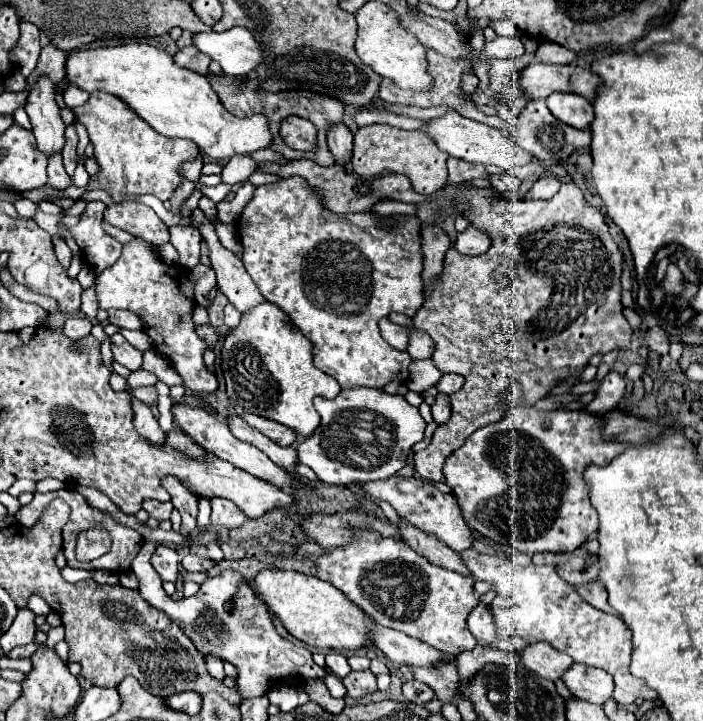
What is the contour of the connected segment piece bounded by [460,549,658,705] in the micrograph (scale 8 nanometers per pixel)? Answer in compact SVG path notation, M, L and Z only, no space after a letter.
M466 549L460 553L466 567L470 569L472 565L472 575L476 579L488 581L492 583L494 591L496 591L496 599L490 605L490 611L494 615L494 623L496 623L496 635L498 639L510 639L510 637L520 637L528 643L534 641L548 641L554 649L568 653L574 663L584 663L590 667L598 667L604 669L606 673L610 673L614 677L614 699L620 705L630 705L634 703L638 697L642 699L658 699L656 691L644 687L644 683L640 683L640 679L632 677L628 667L630 667L630 657L632 657L632 643L630 643L630 631L628 627L624 627L622 619L618 615L610 615L610 613L602 613L598 609L594 609L592 605L588 605L584 599L580 599L580 595L574 591L572 585L568 585L566 581L562 581L556 573L556 569L552 565L528 565L528 567L518 567L514 565L510 559L504 557L496 557L496 555L484 555L478 553L474 549Z

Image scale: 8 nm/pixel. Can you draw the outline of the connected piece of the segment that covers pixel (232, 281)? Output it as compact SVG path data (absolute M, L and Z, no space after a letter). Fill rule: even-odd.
M198 207L190 211L190 219L192 227L200 231L202 239L208 245L210 265L216 273L218 289L228 297L228 301L232 301L240 313L254 307L256 303L262 303L264 297L258 293L258 287L252 283L250 275L246 273L242 259L238 259L232 251L222 247L214 223Z

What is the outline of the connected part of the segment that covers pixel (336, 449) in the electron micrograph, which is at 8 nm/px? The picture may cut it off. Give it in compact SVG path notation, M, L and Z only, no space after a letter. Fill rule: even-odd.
M368 387L342 389L334 399L316 397L314 407L322 421L312 435L304 437L302 443L296 443L296 453L298 453L298 461L302 465L308 465L316 473L316 477L324 483L352 485L352 483L388 479L406 465L412 445L422 441L424 437L426 421L422 419L418 409L412 407L402 395L388 395L382 389L368 389Z

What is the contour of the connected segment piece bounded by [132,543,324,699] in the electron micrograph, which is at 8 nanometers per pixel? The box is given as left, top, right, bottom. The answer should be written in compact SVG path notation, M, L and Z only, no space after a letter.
M144 543L132 561L132 573L138 577L138 591L142 599L164 611L196 645L204 659L214 655L220 661L232 663L238 669L238 687L244 699L262 697L274 681L288 681L292 677L296 677L296 681L324 677L324 669L312 661L310 649L294 645L276 633L272 617L264 611L264 605L252 595L252 589L236 571L224 571L222 575L208 577L196 595L174 601L166 595L162 579L150 565L152 551L156 551L156 545Z

